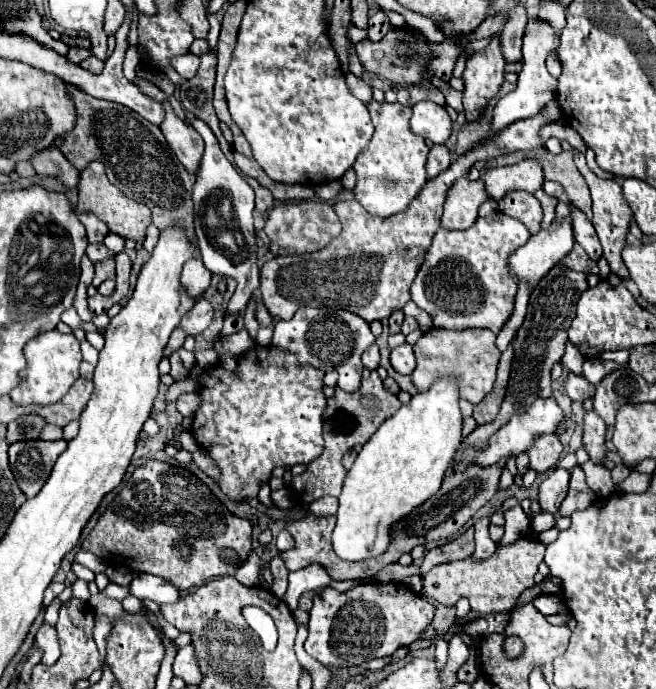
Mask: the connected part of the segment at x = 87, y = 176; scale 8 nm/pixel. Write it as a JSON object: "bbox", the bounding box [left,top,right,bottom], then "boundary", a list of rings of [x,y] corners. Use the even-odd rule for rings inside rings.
{"bbox":[78,162,152,250],"boundary":[[[90,162],[86,166],[86,170],[80,174],[80,186],[78,186],[78,192],[80,192],[80,200],[78,200],[78,212],[84,212],[84,210],[92,210],[102,222],[108,224],[108,230],[110,232],[116,232],[118,236],[122,238],[132,238],[140,250],[144,238],[146,238],[146,228],[152,224],[152,214],[148,210],[148,206],[144,204],[138,204],[138,202],[132,202],[130,198],[126,198],[108,178],[106,178],[106,172],[104,172],[104,164],[102,162]]]}

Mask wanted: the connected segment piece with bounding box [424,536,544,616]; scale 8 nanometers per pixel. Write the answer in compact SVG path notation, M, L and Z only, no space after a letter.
M522 536L512 546L498 546L496 554L488 560L476 562L476 560L460 560L450 562L450 566L434 566L424 576L424 594L428 600L454 606L460 596L466 596L470 600L470 608L486 614L504 614L510 612L518 604L518 596L534 586L534 574L538 570L538 564L544 560L544 544L536 538Z

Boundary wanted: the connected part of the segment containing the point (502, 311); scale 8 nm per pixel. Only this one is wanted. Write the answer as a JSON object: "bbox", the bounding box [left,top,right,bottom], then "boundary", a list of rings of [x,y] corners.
{"bbox":[410,214,530,334],"boundary":[[[496,214],[492,218],[478,218],[472,228],[468,230],[444,230],[440,228],[426,252],[426,260],[420,266],[416,280],[410,288],[412,302],[426,310],[434,322],[436,328],[448,328],[448,330],[466,330],[466,328],[486,328],[498,334],[506,320],[510,318],[514,310],[514,296],[518,290],[516,276],[508,270],[508,258],[512,252],[516,252],[520,246],[528,242],[530,234],[526,226],[510,216]]]}

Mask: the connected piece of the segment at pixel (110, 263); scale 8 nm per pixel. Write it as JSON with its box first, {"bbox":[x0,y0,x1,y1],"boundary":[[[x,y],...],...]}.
{"bbox":[92,258,116,288],"boundary":[[[110,258],[110,260],[100,260],[100,262],[94,264],[94,268],[96,268],[96,274],[94,274],[94,278],[92,278],[92,286],[96,286],[96,288],[98,288],[104,280],[114,280],[114,276],[116,276],[114,258]]]}

